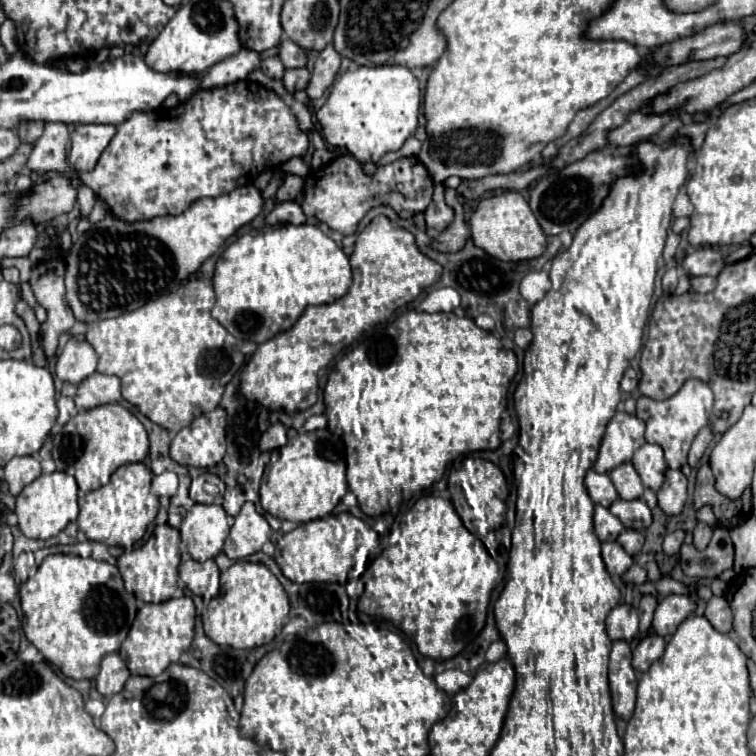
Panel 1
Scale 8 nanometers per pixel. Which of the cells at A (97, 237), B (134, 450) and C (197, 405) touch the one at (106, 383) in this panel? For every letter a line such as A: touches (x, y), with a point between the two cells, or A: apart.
A: apart
B: touches (98, 406)
C: touches (116, 376)

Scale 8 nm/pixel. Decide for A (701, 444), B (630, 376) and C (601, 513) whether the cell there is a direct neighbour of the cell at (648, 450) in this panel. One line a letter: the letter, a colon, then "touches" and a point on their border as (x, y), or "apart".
A: apart
B: apart
C: apart

